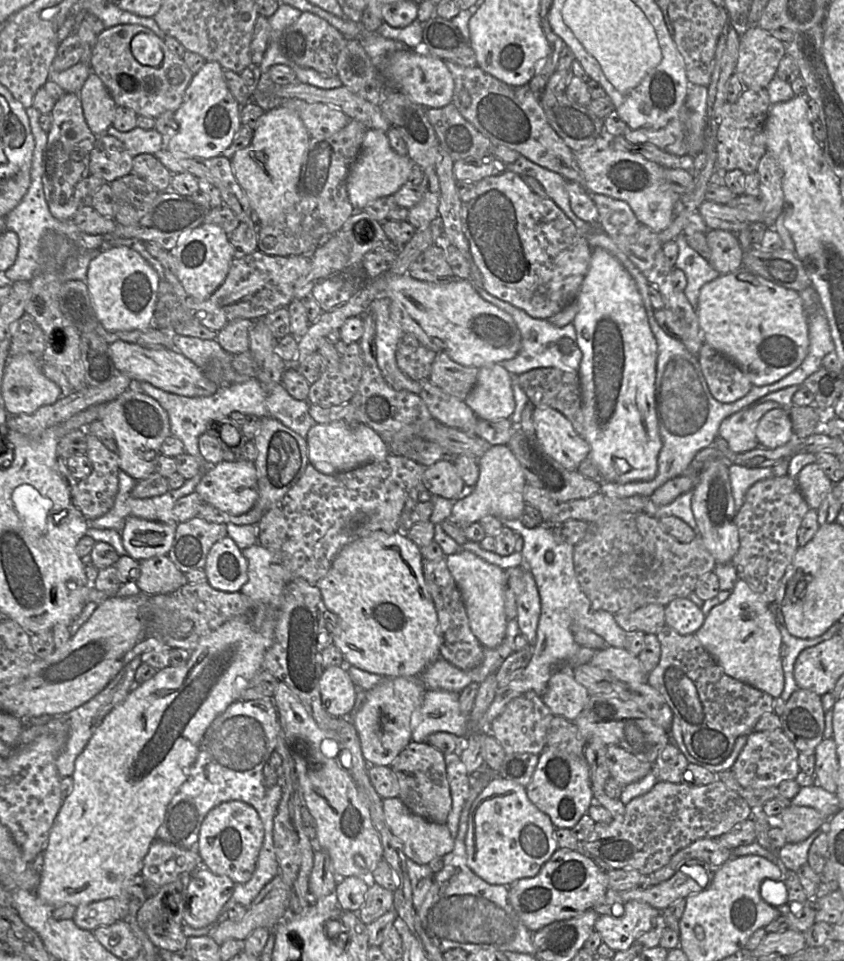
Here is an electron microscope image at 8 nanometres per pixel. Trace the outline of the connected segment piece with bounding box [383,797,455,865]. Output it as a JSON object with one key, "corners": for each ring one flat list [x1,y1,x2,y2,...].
{"corners":[[383,799,384,817,394,836,401,842,403,852,408,859,419,865,429,864,436,858,442,858,454,848,454,837,446,823,437,824,412,813,399,799]]}

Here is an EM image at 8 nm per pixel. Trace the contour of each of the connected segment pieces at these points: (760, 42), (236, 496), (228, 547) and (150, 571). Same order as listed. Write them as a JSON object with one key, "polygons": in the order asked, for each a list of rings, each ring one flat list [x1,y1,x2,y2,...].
{"polygons":[[[757,25,742,29,735,73,748,89,766,88,786,55,785,43]],[[249,460,234,462,221,461,206,469,205,474,195,488,204,503,229,513,241,515,248,512,258,499,258,483,255,464]],[[228,535,210,549,205,567,209,585,223,592,240,592,248,580,248,563,236,543]],[[167,555,141,561,140,569,141,574,136,586,148,595,174,593,188,583,185,574]]]}

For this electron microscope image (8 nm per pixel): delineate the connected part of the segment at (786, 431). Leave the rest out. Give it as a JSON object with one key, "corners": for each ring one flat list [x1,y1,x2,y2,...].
{"corners":[[774,408,759,420,755,435,760,446,774,449,786,444,794,436,788,408]]}

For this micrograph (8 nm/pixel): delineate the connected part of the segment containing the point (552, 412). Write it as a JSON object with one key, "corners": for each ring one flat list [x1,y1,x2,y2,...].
{"corners":[[548,406,533,408,535,435,543,450,568,470,577,470,590,454,590,446,558,410]]}

